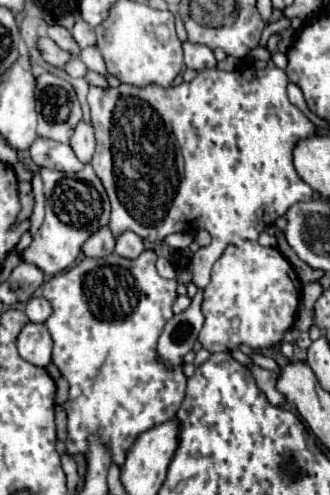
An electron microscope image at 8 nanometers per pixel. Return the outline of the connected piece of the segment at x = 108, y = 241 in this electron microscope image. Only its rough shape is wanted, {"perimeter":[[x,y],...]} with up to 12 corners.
{"perimeter":[[109,227],[95,231],[85,243],[87,257],[111,255],[115,237]]}

